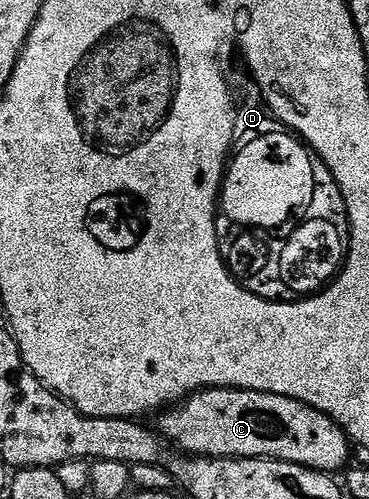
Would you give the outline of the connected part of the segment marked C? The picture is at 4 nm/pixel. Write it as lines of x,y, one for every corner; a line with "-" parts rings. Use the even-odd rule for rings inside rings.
206,388
203,392
192,393
184,402
162,411
159,419
161,419
159,425
161,435
169,441
170,445
191,456
282,460
288,464
298,464
326,474
337,474
337,471
340,473
351,460
349,435
327,414
299,402
293,396
244,392
238,388

